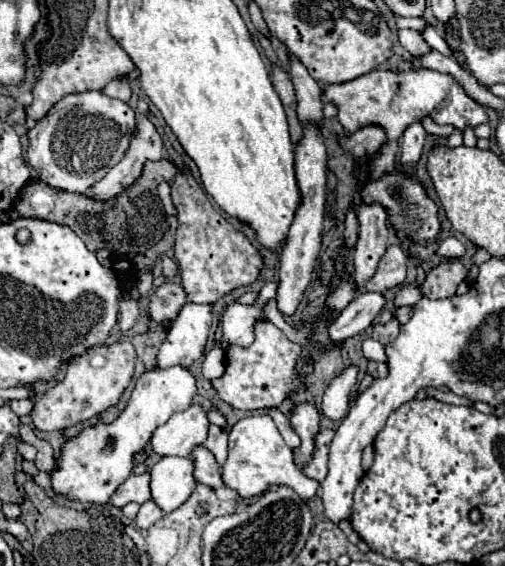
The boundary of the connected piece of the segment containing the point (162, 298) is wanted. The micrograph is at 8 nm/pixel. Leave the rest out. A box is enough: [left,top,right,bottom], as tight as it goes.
[146,283,186,329]

